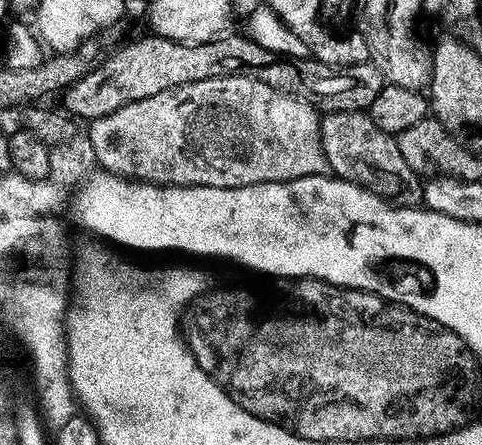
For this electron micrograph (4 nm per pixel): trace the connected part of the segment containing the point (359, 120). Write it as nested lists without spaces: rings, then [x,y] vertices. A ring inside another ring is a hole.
[[[365,111],[326,114],[321,120],[321,144],[325,146],[329,168],[336,178],[345,179],[376,195],[394,197],[411,179],[410,169],[403,161],[403,153],[399,153],[396,138],[383,133],[383,129],[379,129]]]

